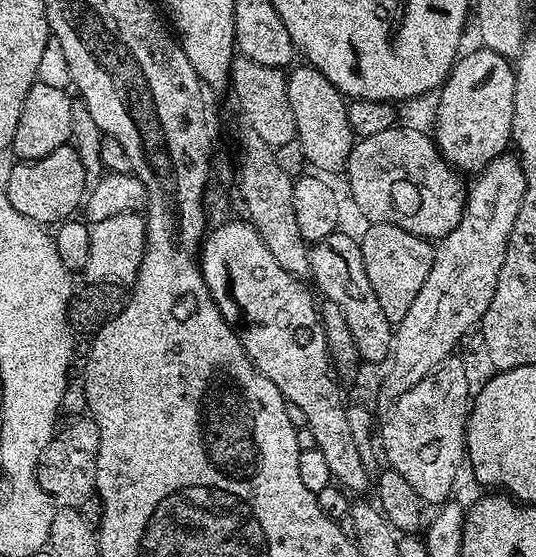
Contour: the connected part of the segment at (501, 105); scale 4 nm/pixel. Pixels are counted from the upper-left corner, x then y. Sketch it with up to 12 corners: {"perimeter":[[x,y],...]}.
{"perimeter":[[485,47],[437,90],[434,144],[477,175],[512,141],[515,66]]}

